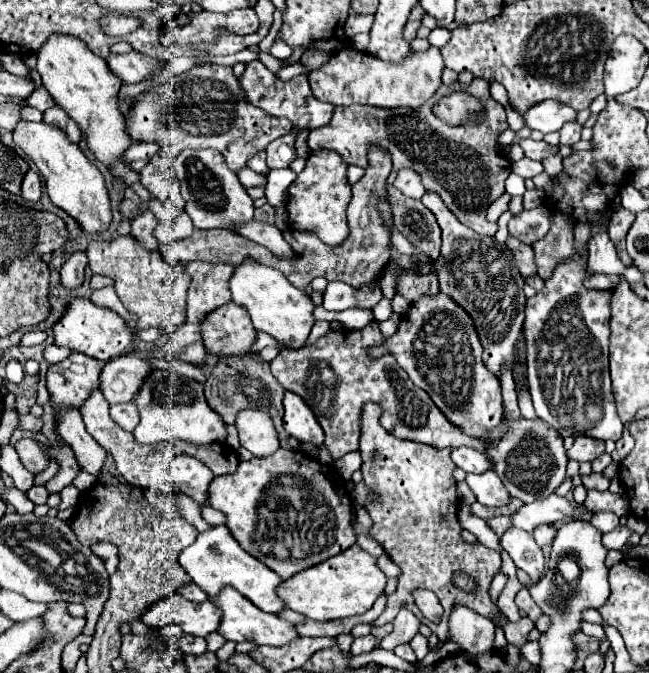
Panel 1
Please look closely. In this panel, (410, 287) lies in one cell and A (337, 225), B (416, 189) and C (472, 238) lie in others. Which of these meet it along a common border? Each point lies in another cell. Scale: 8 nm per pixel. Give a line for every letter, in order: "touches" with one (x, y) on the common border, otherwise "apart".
A: apart
B: apart
C: touches (436, 279)

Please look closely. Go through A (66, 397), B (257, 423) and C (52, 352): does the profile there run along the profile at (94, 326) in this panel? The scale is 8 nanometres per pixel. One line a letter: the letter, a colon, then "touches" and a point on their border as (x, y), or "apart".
A: touches (88, 356)
B: apart
C: touches (62, 346)

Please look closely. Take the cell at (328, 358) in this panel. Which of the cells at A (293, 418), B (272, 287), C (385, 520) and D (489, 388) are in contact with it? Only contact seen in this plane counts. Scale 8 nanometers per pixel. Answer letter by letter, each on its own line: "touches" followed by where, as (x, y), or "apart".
A: touches (312, 412)
B: touches (294, 350)
C: touches (390, 432)
D: touches (422, 389)

